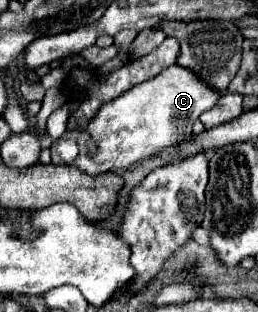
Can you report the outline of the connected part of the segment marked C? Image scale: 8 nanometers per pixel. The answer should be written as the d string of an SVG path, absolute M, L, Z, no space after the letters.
M180 65L168 67L150 81L144 81L122 95L104 103L90 119L86 129L74 131L80 145L80 155L72 161L74 167L88 175L130 169L132 165L160 155L164 149L184 143L192 137L194 121L216 105L220 93L210 89L196 73Z

